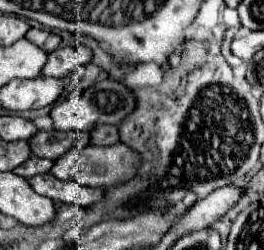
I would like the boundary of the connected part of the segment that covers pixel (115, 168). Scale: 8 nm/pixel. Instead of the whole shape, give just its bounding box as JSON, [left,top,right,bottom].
[50,143,136,189]

